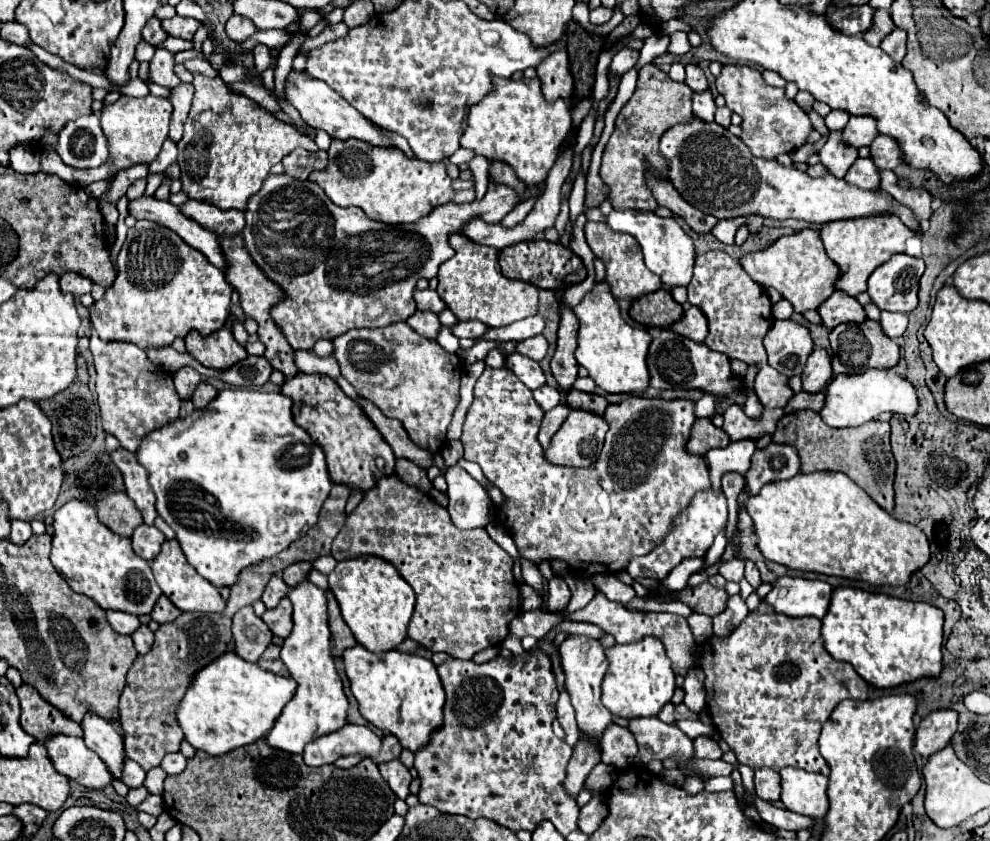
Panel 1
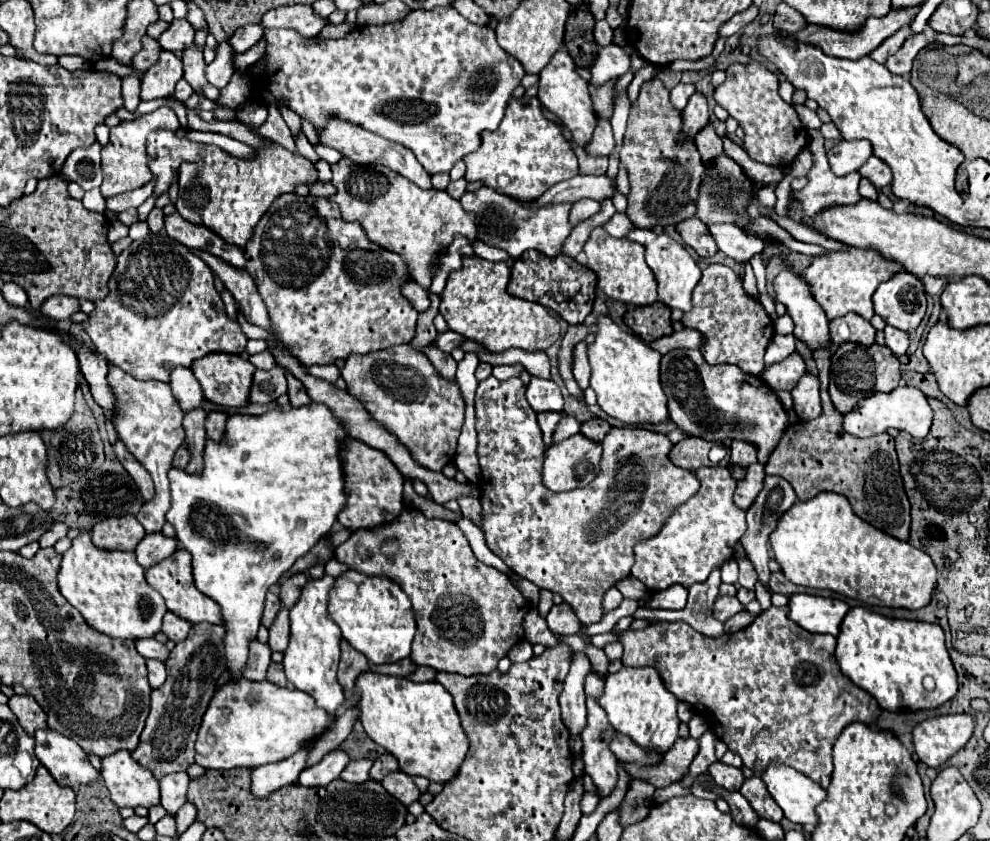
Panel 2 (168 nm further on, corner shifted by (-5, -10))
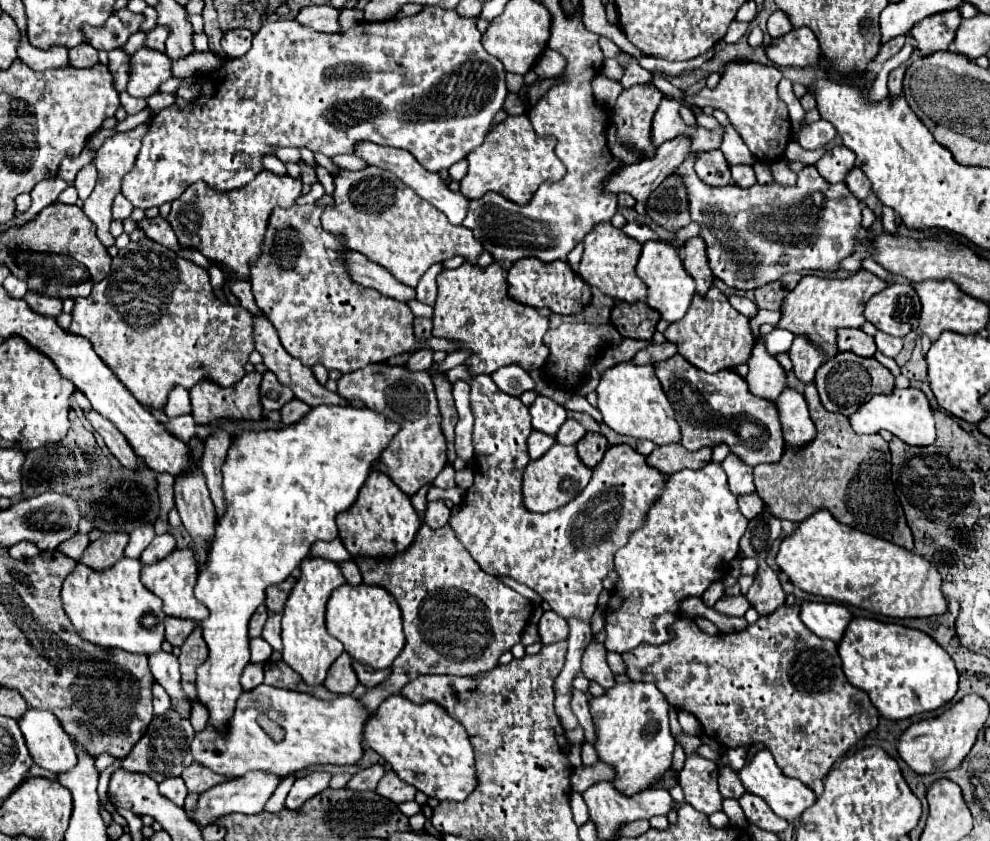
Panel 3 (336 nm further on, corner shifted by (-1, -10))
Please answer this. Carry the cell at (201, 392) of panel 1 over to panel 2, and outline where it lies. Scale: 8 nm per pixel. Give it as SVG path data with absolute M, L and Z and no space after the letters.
M211 411L207 415L207 421L205 421L207 435L211 439L221 439L221 433L225 431L225 421L227 421L227 413L225 411Z

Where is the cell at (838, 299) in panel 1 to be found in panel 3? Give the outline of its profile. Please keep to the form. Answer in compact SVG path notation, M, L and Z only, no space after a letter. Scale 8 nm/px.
M841 329L837 337L837 345L839 351L851 351L859 357L873 357L873 353L877 351L873 337L863 333L861 329Z

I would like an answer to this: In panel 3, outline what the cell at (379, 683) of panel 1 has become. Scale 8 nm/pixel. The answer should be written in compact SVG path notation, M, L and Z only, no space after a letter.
M403 695L381 703L375 717L365 725L365 741L375 749L391 769L409 785L437 801L465 801L477 787L473 747L465 727L445 715L437 703L415 705Z

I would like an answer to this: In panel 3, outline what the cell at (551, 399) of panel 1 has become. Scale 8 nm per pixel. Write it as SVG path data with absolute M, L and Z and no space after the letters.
M533 431L527 439L527 449L529 449L531 461L541 459L549 451L551 445L553 445L553 439L549 439L549 435L541 435L541 431Z

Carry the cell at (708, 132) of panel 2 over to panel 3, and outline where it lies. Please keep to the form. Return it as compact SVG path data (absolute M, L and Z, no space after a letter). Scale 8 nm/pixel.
M709 151L709 153L701 153L697 157L695 163L695 171L699 175L699 179L711 187L723 187L733 183L731 179L731 171L729 165L723 157L721 151Z

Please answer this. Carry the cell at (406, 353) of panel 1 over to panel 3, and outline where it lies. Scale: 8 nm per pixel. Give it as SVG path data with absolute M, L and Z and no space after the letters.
M373 363L361 371L353 371L339 379L339 391L343 399L359 399L369 409L389 415L389 419L401 423L397 439L385 449L377 469L405 493L415 495L423 485L431 483L445 467L445 437L441 435L441 415L437 407L435 387L427 371L401 371L401 367L387 367Z

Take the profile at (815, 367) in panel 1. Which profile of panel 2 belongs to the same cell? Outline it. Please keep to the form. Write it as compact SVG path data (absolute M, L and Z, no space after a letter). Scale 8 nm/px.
M807 373L797 387L791 391L793 395L793 409L797 413L799 419L813 419L817 415L821 415L821 397L819 397L819 377Z

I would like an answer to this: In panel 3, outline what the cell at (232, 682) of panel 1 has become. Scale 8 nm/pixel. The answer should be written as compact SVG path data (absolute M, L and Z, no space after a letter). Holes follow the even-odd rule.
M259 685L239 697L229 733L221 737L219 731L207 725L205 731L193 737L191 755L197 763L227 777L243 777L249 771L263 771L283 779L297 775L311 765L355 765L363 757L363 727L371 717L373 713L351 695L323 701L309 693ZM259 715L267 715L285 729L283 741L273 741L259 727Z

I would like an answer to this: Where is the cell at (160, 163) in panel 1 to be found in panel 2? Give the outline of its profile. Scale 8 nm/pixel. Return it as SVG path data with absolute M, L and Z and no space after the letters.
M151 179L141 189L127 191L127 193L121 193L121 195L115 195L115 197L107 197L107 209L111 209L111 211L125 211L125 209L131 209L131 207L139 207L153 193L153 187L155 187L155 183Z

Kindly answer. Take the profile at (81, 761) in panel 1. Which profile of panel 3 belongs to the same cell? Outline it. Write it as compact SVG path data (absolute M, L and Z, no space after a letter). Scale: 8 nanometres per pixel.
M27 709L17 723L25 737L29 755L39 767L59 775L77 763L73 743L53 713Z

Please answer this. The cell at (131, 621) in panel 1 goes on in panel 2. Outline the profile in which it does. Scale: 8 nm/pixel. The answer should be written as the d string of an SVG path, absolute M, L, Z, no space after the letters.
M137 639L135 641L135 647L137 647L137 651L145 657L145 659L161 659L161 661L165 661L167 659L167 655L169 655L169 651L167 651L167 647L163 645L163 643L159 643L159 641L155 641L155 639Z

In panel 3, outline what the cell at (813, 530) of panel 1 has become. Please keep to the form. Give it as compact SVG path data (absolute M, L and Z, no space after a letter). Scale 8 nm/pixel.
M817 511L803 523L799 529L781 541L777 553L777 565L783 573L789 575L791 583L805 593L821 595L839 603L847 603L859 609L867 609L871 613L895 617L895 619L927 619L935 615L947 613L947 599L941 593L941 575L937 569L923 557L901 549L895 543L885 539L855 531L847 525L837 523L827 511Z

